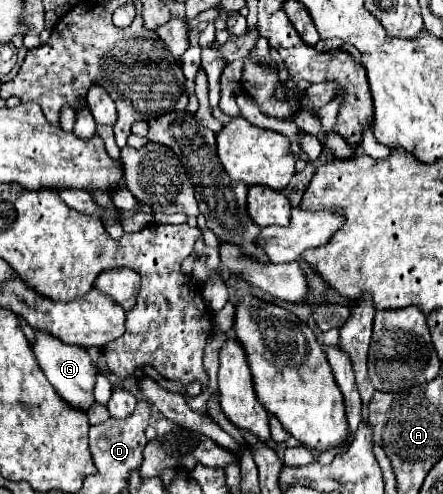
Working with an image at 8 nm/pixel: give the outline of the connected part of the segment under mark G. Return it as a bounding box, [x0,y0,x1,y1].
[32,329,94,411]

